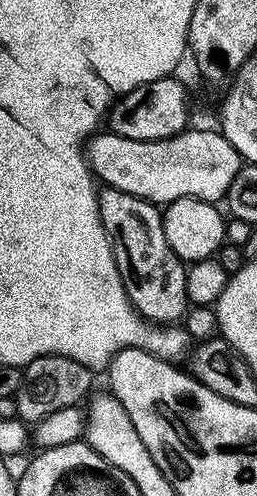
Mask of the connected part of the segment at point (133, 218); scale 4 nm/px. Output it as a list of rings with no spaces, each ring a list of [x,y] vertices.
[[[103,186],[99,190],[99,215],[101,224],[111,241],[111,251],[117,264],[117,272],[125,284],[125,292],[133,304],[133,308],[142,318],[152,324],[175,324],[188,313],[189,303],[185,292],[185,263],[169,248],[169,240],[165,240],[165,228],[160,207],[153,202],[146,202],[137,196],[129,196],[129,192],[121,192],[112,186]]]

